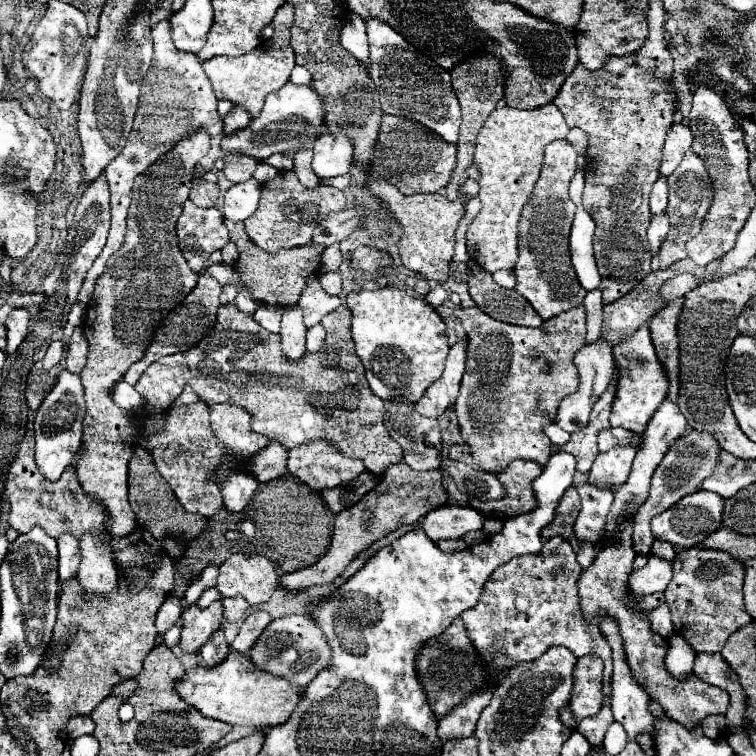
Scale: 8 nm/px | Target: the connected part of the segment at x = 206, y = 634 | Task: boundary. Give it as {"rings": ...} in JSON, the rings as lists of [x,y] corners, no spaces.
{"rings":[[[214,601],[208,609],[198,609],[192,605],[184,613],[184,627],[182,627],[182,637],[180,645],[186,653],[196,653],[202,643],[210,639],[210,635],[220,627],[222,623],[222,603]]]}

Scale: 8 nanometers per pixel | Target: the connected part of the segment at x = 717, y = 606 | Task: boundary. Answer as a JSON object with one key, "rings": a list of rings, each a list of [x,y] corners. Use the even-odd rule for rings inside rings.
{"rings":[[[680,549],[674,559],[674,575],[664,595],[672,623],[698,653],[720,653],[728,637],[752,621],[742,599],[744,563],[718,549]]]}

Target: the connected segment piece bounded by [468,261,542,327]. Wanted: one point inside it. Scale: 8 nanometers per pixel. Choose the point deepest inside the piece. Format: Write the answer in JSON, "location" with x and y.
{"location":[503,305]}

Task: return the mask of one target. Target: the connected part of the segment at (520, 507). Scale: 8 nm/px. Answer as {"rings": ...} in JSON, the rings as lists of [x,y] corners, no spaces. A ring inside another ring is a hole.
{"rings":[[[512,461],[504,471],[496,473],[498,481],[506,491],[506,497],[496,501],[478,501],[468,499],[468,505],[480,511],[484,517],[492,519],[508,519],[520,513],[528,513],[538,507],[534,499],[532,481],[542,473],[542,467],[534,461]]]}

